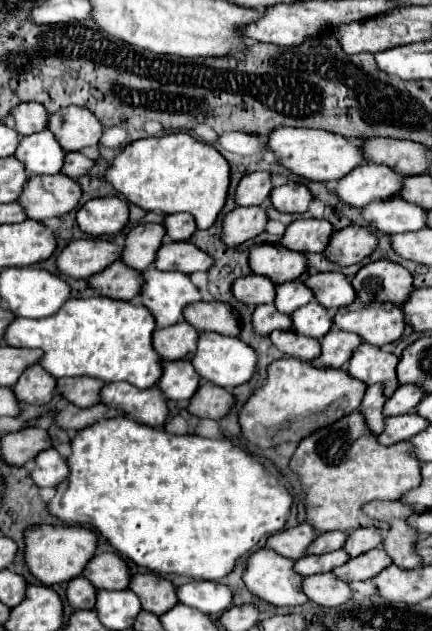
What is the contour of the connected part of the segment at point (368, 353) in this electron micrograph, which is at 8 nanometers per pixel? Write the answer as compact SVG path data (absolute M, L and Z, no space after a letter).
M360 344L354 350L352 358L348 360L346 372L368 386L376 382L384 384L384 396L390 398L398 388L396 364L398 364L398 358L394 354L382 352L380 348L370 344Z

